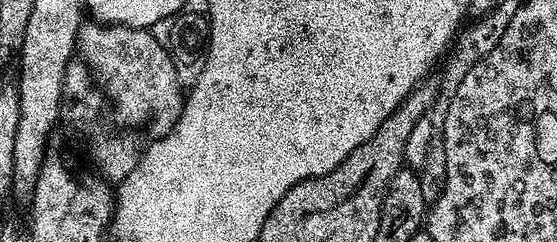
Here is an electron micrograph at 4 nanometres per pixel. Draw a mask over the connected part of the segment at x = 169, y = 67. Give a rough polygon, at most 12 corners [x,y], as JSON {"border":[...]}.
{"border":[[85,21],[76,50],[122,128],[172,131],[183,84],[152,30]]}

